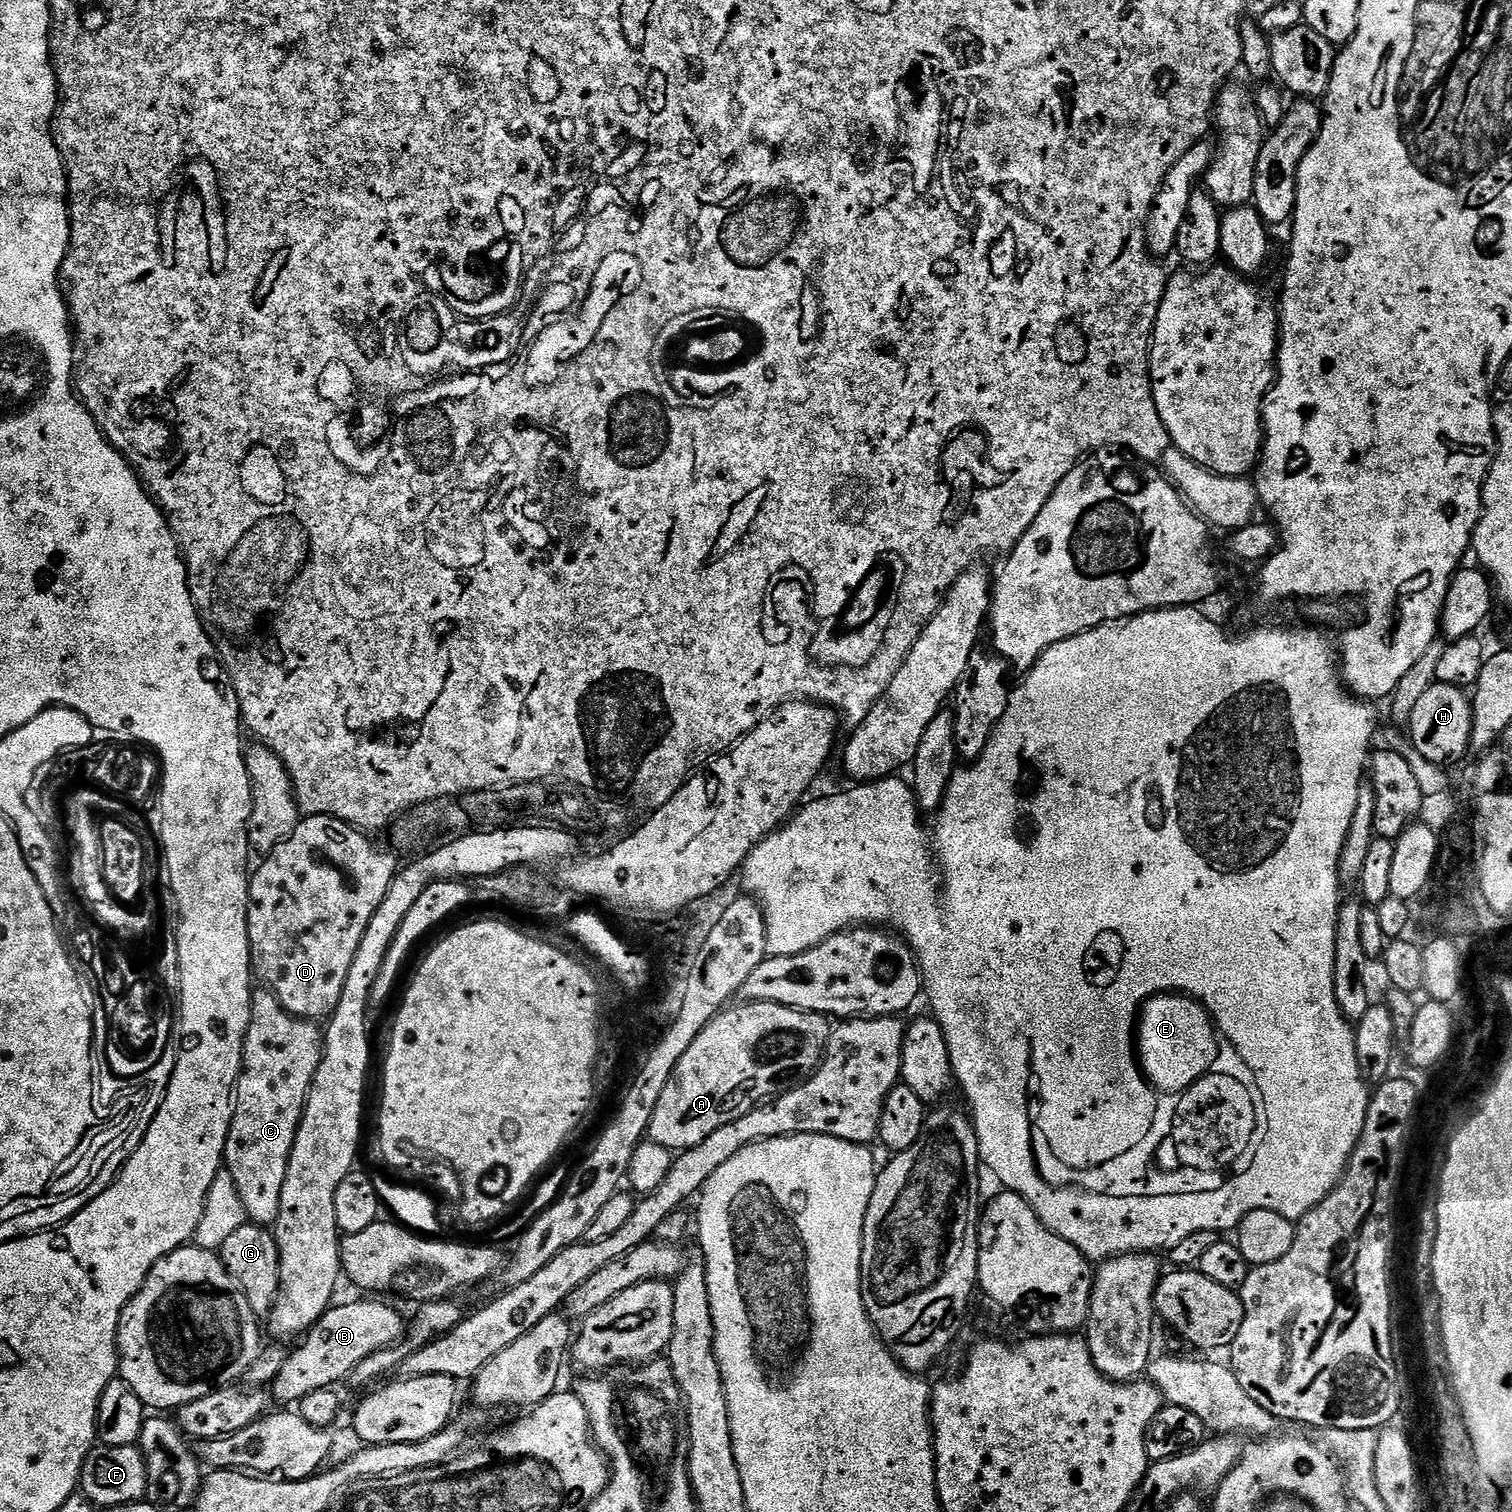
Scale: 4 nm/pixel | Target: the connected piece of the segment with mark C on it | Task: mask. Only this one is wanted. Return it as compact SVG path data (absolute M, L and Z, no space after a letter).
M256 990L252 994L252 1021L244 1039L244 1066L236 1080L232 1121L224 1147L223 1167L234 1178L242 1206L249 1221L261 1226L275 1225L282 1202L282 1185L286 1182L286 1170L290 1162L290 1150L298 1134L300 1119L318 1070L318 1062L324 1053L324 1038L319 1023L292 1016L278 1002L273 992Z

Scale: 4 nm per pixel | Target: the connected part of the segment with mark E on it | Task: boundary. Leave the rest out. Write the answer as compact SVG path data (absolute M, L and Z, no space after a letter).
M1152 1000L1152 1004L1148 1004L1140 1048L1144 1048L1144 1068L1148 1068L1148 1076L1152 1076L1160 1088L1184 1088L1184 1084L1193 1084L1196 1076L1214 1059L1216 1047L1200 1006L1188 1004L1188 1000Z

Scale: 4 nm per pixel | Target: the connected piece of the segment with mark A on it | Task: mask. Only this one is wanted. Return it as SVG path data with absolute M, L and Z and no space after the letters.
M740 1002L737 1008L729 1007L713 1017L701 1033L691 1042L690 1048L682 1054L665 1090L650 1118L647 1139L658 1146L673 1150L683 1150L698 1146L718 1126L742 1118L751 1108L771 1101L789 1086L803 1081L820 1067L824 1052L828 1049L830 1035L829 1017L816 1012L800 1012L797 1008L787 1008L770 1002Z

